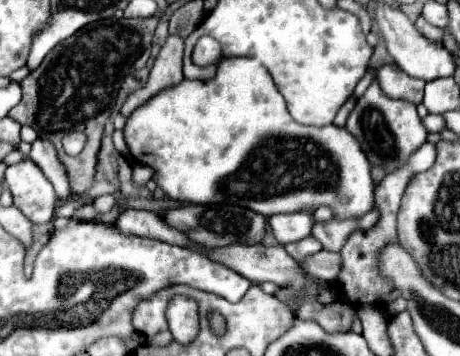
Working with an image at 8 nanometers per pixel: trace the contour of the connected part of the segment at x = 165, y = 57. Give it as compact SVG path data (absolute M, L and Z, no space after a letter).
M168 36L166 44L162 46L156 66L150 72L150 78L144 88L132 92L128 100L122 106L122 114L130 116L132 110L146 104L150 98L154 98L160 90L166 90L170 86L176 86L176 82L182 82L182 56L184 56L184 38L182 36Z

